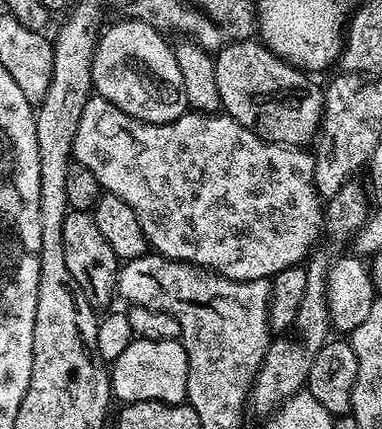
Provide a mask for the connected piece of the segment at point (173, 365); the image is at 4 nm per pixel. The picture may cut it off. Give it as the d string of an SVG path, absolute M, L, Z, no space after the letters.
M135 339L109 366L110 392L119 402L159 401L180 405L188 391L188 355L181 340Z

